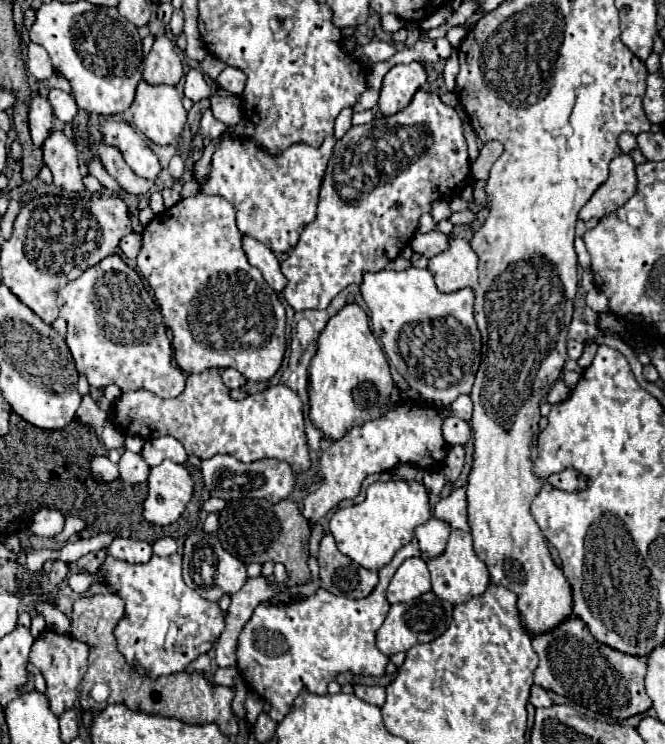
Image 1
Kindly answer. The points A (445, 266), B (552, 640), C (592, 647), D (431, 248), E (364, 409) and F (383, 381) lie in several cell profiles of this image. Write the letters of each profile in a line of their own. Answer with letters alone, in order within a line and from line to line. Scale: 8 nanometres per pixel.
A
B C
D
E F

